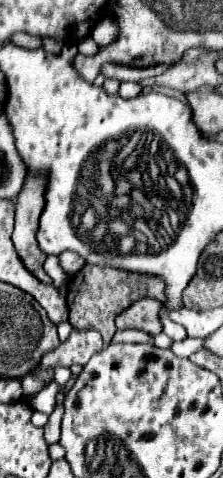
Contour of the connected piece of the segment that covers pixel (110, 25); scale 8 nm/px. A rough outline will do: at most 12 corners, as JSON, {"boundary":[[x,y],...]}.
{"boundary":[[104,16],[92,30],[98,46],[108,46],[118,38],[118,24]]}

